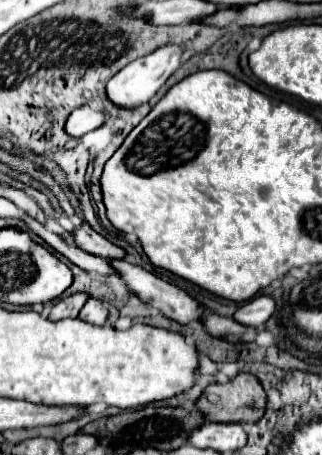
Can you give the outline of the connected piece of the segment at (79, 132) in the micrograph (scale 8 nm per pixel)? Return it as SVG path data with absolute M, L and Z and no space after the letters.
M82 106L82 108L76 108L68 120L66 120L66 134L68 136L74 136L74 138L80 138L84 136L86 132L98 128L104 124L104 114L96 112L96 110L90 110L88 106Z

